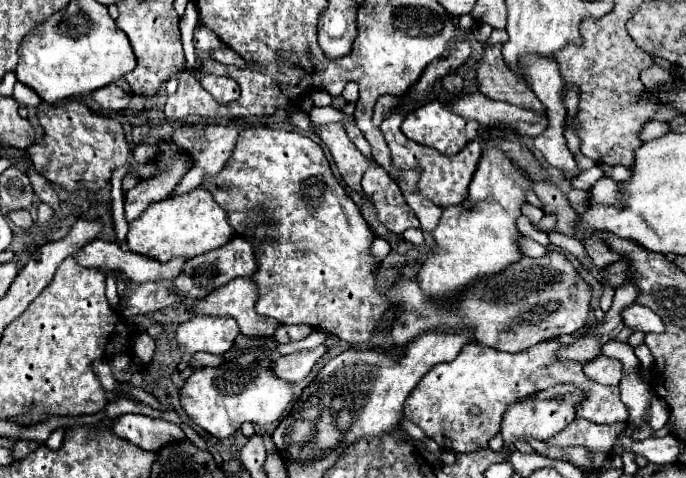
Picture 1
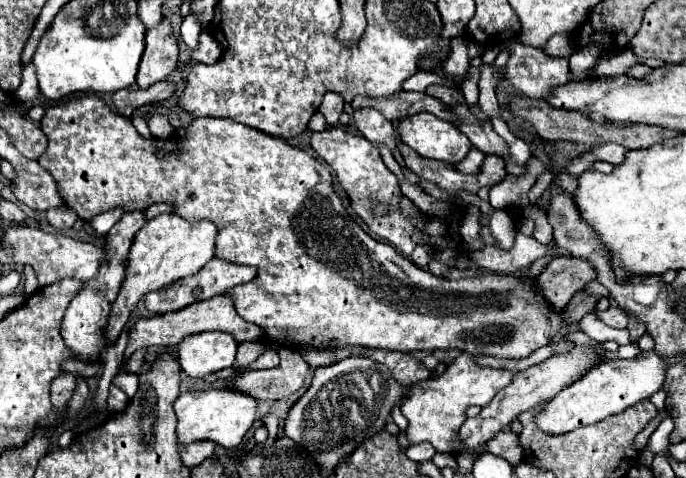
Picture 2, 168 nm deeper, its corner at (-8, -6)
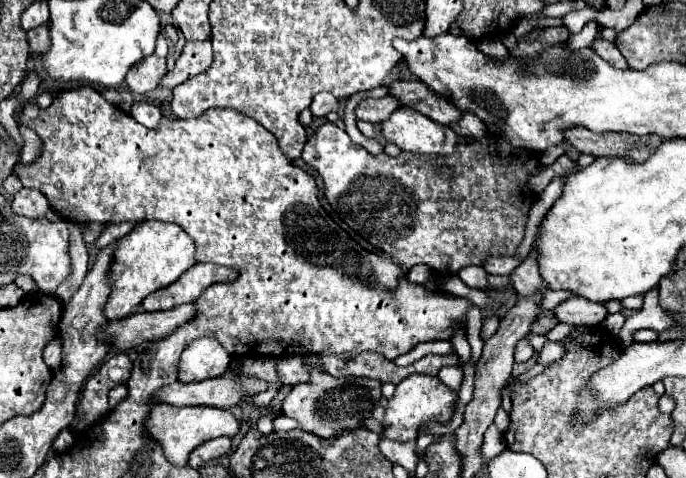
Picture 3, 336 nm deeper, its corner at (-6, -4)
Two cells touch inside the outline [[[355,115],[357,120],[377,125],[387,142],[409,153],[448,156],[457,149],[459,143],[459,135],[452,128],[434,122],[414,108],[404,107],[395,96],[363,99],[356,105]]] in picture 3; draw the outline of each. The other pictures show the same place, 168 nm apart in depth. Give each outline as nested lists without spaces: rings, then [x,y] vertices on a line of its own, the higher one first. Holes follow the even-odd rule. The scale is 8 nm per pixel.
[[[391,95],[382,98],[366,98],[356,105],[355,115],[357,120],[371,122],[378,126],[379,123],[388,120],[401,106],[403,104],[400,100]]]
[[[404,106],[393,112],[388,120],[379,123],[378,129],[387,142],[417,155],[448,156],[457,149],[459,143],[459,135],[452,128],[434,122],[414,108]]]

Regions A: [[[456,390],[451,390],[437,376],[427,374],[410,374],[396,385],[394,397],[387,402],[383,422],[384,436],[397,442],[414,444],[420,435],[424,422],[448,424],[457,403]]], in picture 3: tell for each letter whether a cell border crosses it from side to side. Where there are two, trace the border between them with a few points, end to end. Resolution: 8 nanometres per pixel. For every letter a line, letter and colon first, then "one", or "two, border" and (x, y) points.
A: one

